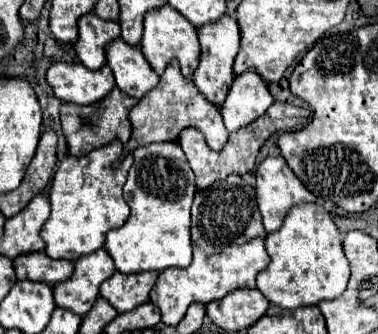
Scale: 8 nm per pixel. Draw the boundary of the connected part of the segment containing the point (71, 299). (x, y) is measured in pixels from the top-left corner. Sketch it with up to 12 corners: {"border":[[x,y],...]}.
{"border":[[101,247],[53,285],[57,307],[85,315],[115,273]]}

